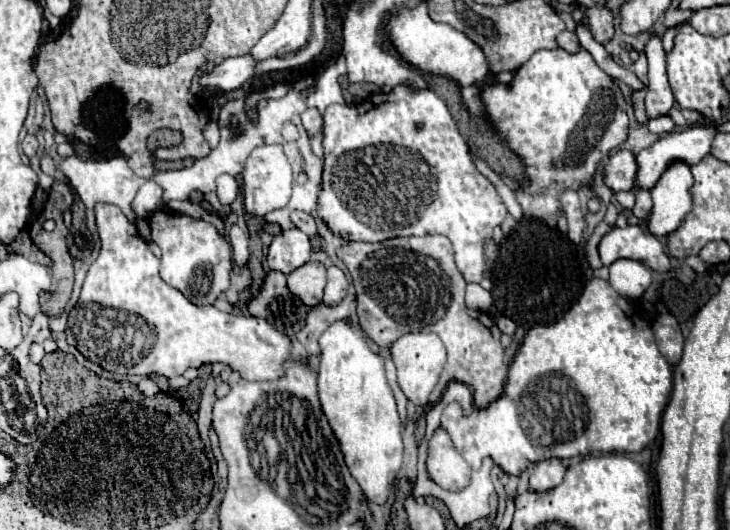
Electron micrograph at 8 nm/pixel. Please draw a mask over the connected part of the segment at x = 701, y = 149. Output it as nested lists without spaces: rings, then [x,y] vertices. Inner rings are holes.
[[[688,127],[664,135],[636,155],[638,177],[634,179],[634,185],[638,185],[638,189],[652,189],[672,159],[684,159],[688,165],[696,165],[710,153],[712,137],[712,127]]]

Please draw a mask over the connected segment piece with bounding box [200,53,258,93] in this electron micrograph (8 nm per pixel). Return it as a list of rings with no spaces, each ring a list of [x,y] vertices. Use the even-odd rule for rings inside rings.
[[[250,53],[242,55],[242,57],[232,57],[232,59],[226,59],[224,63],[216,65],[210,75],[202,75],[200,83],[206,85],[208,89],[220,87],[222,91],[228,93],[228,91],[240,89],[250,77],[254,77],[256,67],[258,67],[258,61],[254,61],[254,57],[250,57]]]

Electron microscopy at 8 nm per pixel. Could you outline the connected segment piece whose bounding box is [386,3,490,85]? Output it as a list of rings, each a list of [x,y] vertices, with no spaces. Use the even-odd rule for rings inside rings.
[[[426,3],[416,5],[414,9],[398,9],[392,13],[386,31],[402,55],[402,59],[422,71],[430,71],[436,75],[446,75],[454,79],[458,85],[474,85],[480,83],[490,73],[490,63],[486,61],[486,53],[470,37],[466,37],[462,31],[446,25],[436,23],[428,17],[428,11],[424,7]]]

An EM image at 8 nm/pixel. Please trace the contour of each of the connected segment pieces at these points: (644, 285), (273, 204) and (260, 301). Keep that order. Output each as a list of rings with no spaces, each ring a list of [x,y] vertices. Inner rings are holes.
[[[618,259],[610,265],[610,285],[622,297],[636,299],[640,297],[652,283],[652,271],[630,259]]]
[[[282,145],[256,147],[246,161],[246,167],[242,171],[242,179],[244,179],[244,207],[252,215],[266,215],[274,209],[286,207],[286,203],[290,201],[294,179],[292,179],[292,169],[290,169],[290,163],[284,155]]]
[[[270,271],[266,277],[264,277],[264,283],[258,291],[256,297],[250,299],[248,303],[248,311],[250,315],[254,317],[262,317],[266,319],[274,329],[278,329],[280,333],[286,333],[288,337],[294,337],[306,323],[306,315],[308,315],[308,307],[298,299],[294,297],[288,287],[286,287],[286,275],[280,273],[280,271]]]

